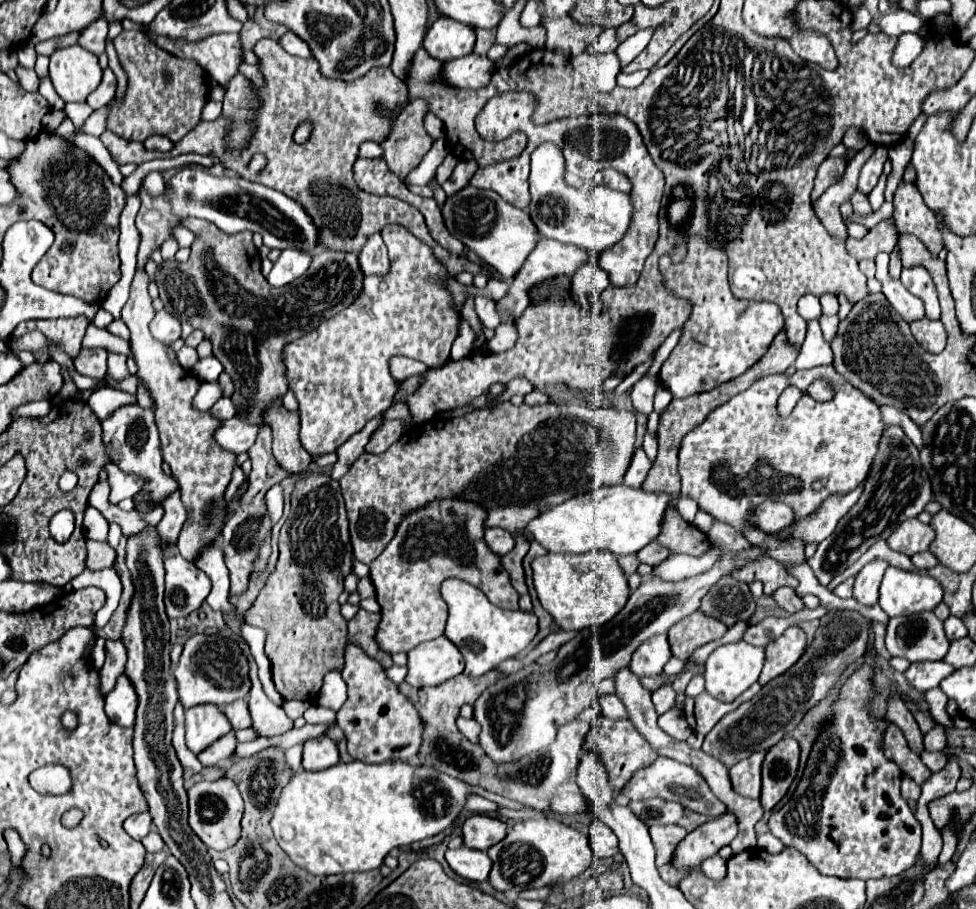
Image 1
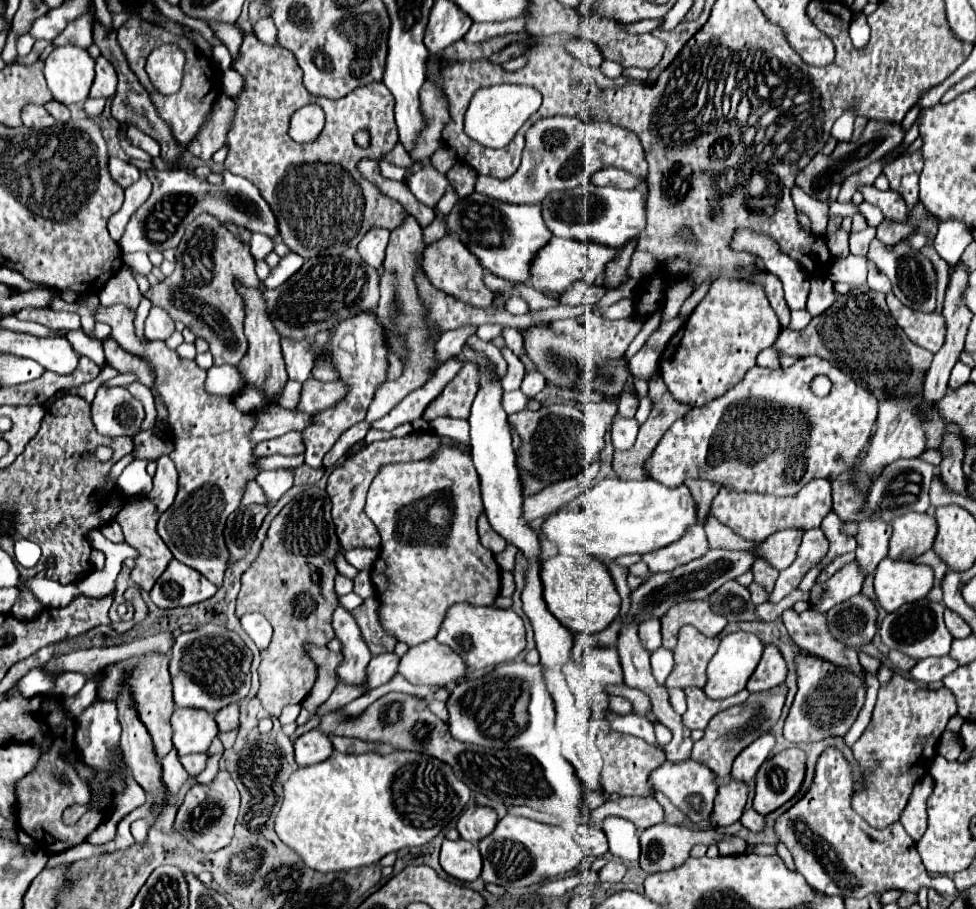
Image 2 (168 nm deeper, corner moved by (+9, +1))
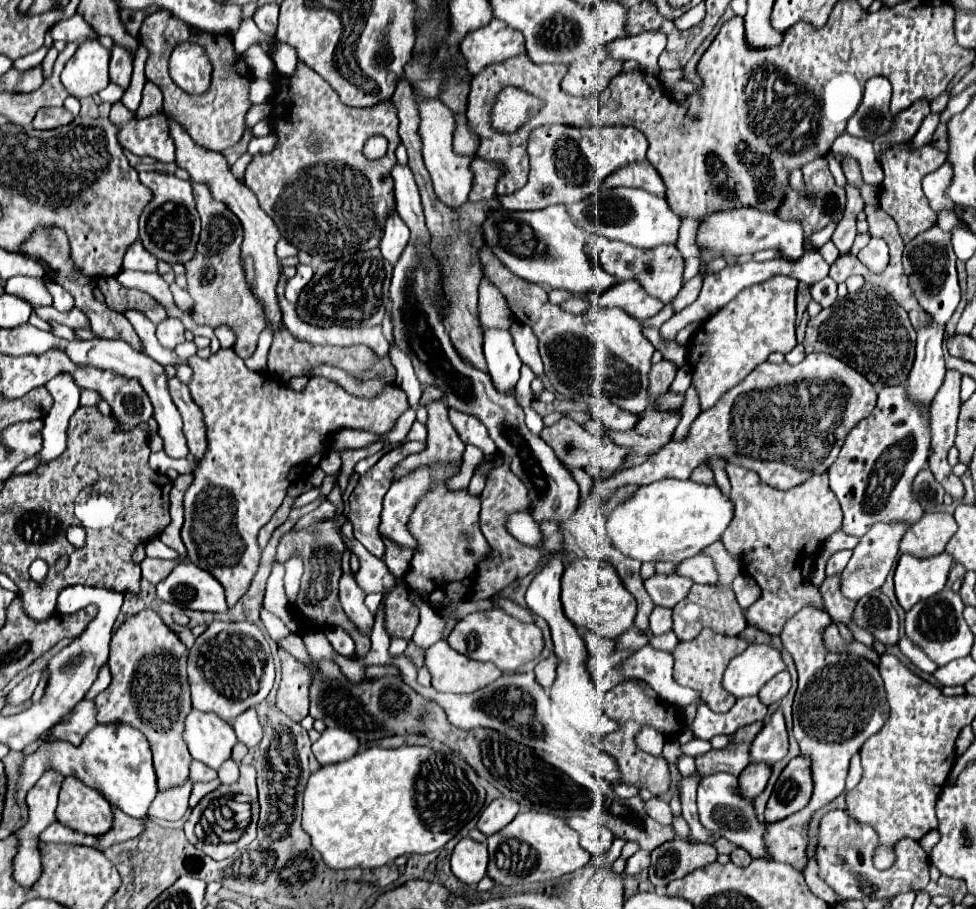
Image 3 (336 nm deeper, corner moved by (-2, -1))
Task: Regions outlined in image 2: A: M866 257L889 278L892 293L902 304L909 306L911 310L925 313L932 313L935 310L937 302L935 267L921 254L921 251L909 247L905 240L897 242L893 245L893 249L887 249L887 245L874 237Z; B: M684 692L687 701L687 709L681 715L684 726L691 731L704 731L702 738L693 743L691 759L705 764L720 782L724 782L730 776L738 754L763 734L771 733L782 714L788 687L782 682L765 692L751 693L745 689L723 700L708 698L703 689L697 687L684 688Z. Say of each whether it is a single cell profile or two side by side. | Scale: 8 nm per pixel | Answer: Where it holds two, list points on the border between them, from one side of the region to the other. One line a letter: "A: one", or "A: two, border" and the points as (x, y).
A: one
B: two, border (751, 693), (742, 703), (731, 705), (719, 711), (703, 730)

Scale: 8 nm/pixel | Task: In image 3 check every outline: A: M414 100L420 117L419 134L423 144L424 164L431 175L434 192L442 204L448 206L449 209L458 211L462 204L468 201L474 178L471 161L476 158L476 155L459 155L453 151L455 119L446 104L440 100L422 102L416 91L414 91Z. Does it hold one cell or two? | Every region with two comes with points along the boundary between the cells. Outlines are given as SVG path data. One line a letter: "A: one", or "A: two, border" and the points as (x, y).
A: one

